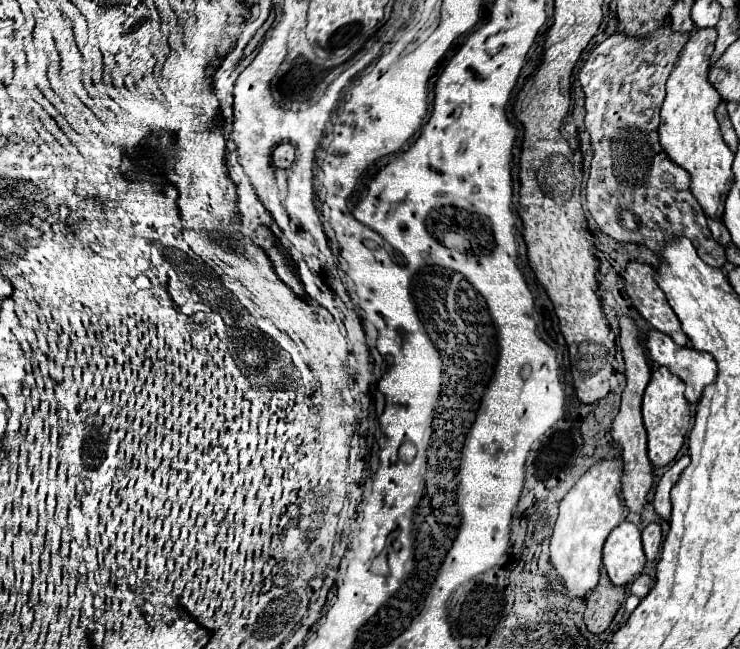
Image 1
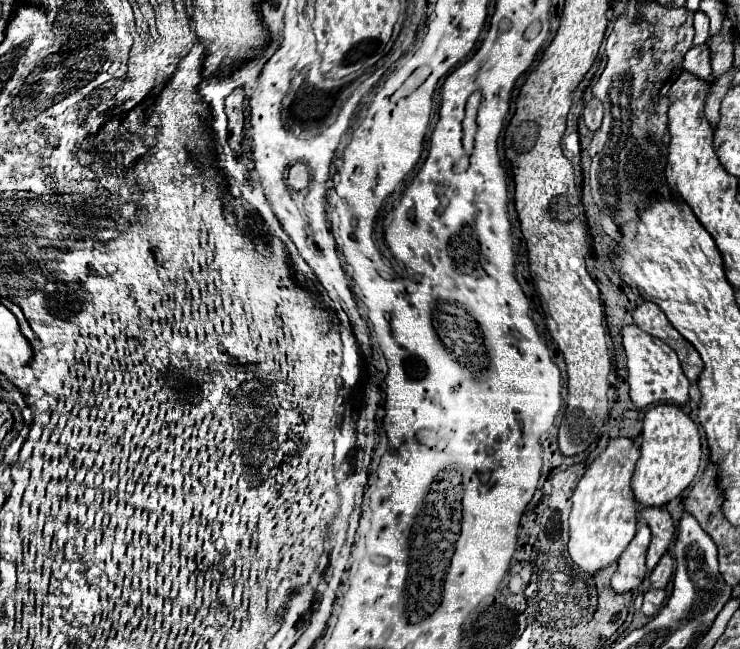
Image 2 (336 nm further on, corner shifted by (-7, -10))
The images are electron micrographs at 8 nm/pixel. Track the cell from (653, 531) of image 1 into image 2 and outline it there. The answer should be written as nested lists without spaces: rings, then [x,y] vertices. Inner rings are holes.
[[[664,554],[664,556],[660,558],[660,562],[656,564],[656,568],[650,572],[652,588],[666,588],[672,572],[674,572],[674,560],[672,560],[670,554]]]

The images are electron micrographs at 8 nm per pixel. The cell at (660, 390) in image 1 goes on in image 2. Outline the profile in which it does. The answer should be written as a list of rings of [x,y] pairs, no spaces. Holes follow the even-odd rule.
[[[656,404],[646,410],[640,458],[636,462],[632,490],[642,506],[664,506],[676,498],[696,476],[702,458],[696,422],[674,404]]]

